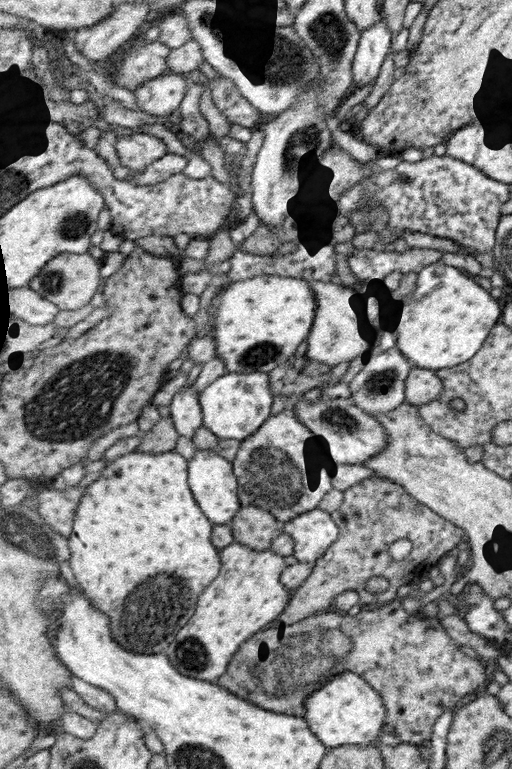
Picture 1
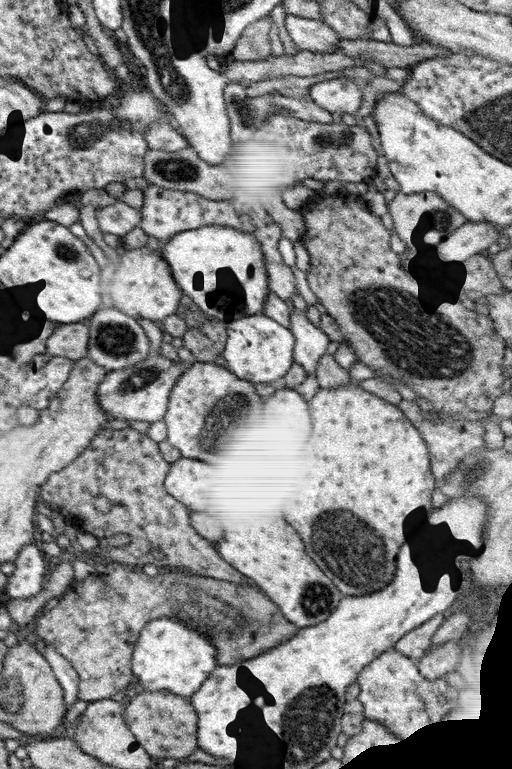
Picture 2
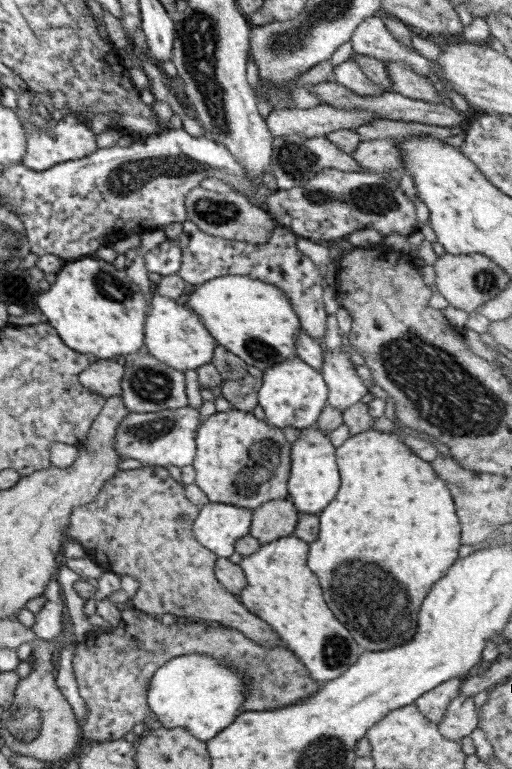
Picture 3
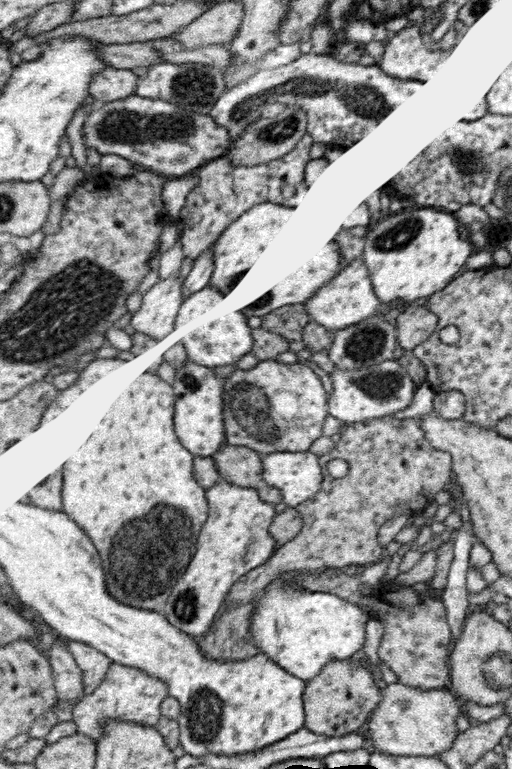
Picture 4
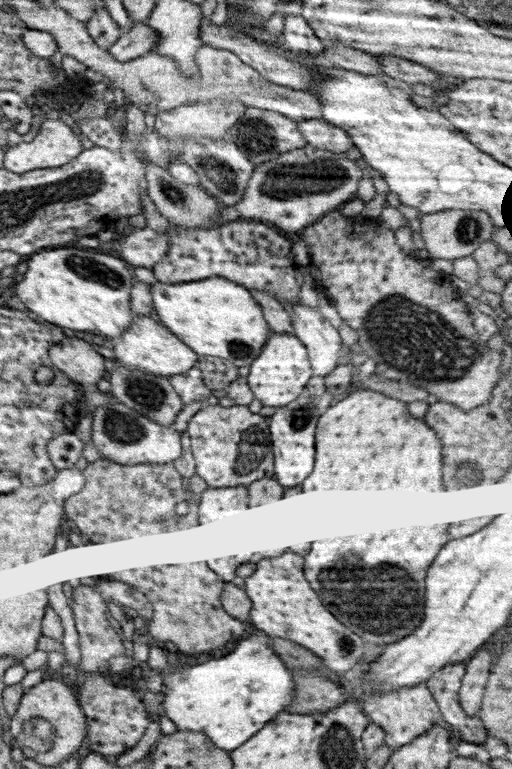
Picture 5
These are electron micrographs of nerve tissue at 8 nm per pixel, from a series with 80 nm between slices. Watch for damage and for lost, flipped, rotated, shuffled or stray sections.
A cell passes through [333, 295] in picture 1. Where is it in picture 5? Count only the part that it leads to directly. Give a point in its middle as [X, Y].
[153, 350]

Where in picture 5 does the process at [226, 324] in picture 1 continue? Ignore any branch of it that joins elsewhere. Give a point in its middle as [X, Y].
[215, 321]

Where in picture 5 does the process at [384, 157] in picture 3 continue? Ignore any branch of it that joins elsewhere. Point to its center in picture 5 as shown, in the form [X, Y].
[317, 134]

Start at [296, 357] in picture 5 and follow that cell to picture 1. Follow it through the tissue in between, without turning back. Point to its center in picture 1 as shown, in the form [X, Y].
[236, 405]

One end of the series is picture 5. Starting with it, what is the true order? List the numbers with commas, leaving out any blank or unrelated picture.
5, 4, 3, 2, 1

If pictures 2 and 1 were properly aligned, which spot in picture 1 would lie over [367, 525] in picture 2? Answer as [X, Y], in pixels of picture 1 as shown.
[134, 583]

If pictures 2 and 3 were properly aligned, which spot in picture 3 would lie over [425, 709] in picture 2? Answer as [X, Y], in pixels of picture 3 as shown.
[435, 768]

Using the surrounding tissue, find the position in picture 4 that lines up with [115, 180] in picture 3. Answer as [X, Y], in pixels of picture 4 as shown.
[370, 97]

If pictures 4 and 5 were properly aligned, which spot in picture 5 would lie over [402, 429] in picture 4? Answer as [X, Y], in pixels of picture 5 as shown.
[113, 471]

